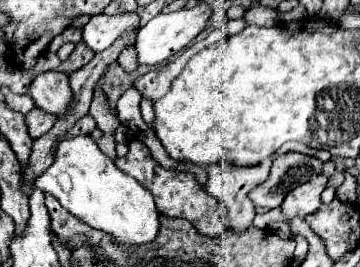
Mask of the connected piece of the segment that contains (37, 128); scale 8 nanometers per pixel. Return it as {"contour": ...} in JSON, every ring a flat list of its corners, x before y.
{"contour":[[32,108,24,118,26,118,26,126,28,126,28,136,32,140,40,138,44,132,48,132,54,126,54,120,38,108]]}

